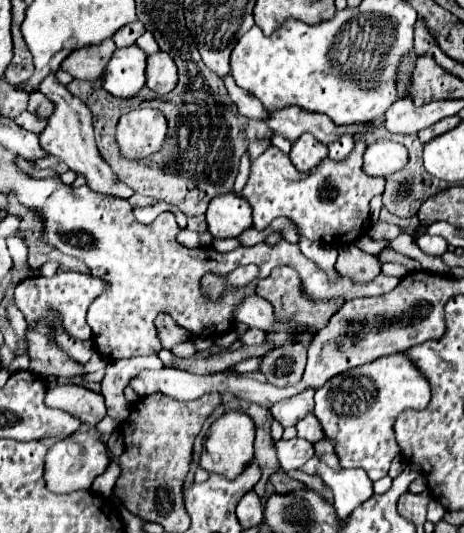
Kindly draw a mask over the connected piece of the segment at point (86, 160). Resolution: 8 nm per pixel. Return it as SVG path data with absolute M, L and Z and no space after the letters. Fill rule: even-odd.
M48 75L38 89L42 93L46 93L54 103L56 103L56 111L50 115L46 129L40 133L40 147L58 157L60 161L64 161L74 173L82 173L86 177L86 183L90 189L94 189L96 193L110 193L116 195L120 199L128 199L134 191L128 185L122 185L114 171L102 161L96 141L94 141L94 129L92 129L92 111L86 107L84 101L80 101L78 97L74 97L64 85L60 85L56 81L54 75Z

